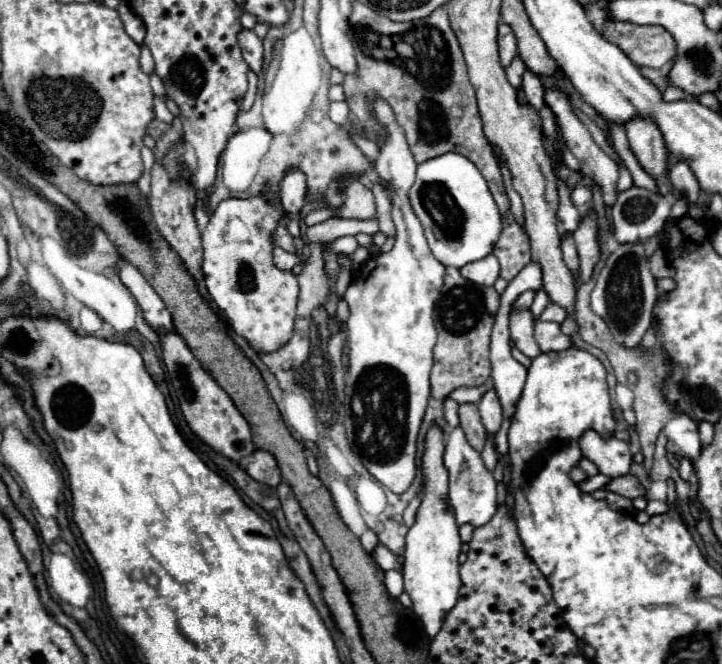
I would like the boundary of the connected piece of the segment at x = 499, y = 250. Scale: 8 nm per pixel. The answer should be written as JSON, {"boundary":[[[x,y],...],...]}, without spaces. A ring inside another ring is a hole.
{"boundary":[[[354,3],[350,25],[352,25],[352,37],[356,31],[354,49],[358,59],[358,73],[346,75],[342,85],[346,93],[346,103],[350,105],[350,119],[344,127],[346,129],[368,127],[380,131],[378,123],[370,113],[370,103],[368,103],[370,95],[380,95],[392,105],[398,123],[406,131],[410,151],[418,163],[424,163],[428,159],[434,159],[450,151],[468,157],[486,179],[490,193],[502,211],[504,229],[498,243],[494,245],[494,255],[500,261],[500,277],[512,281],[520,273],[520,269],[528,265],[528,261],[532,261],[530,243],[528,235],[514,221],[510,213],[510,201],[504,193],[500,167],[482,131],[482,119],[478,113],[474,87],[468,79],[458,39],[450,29],[450,19],[446,9],[440,7],[428,17],[418,21],[396,23],[362,3]]]}

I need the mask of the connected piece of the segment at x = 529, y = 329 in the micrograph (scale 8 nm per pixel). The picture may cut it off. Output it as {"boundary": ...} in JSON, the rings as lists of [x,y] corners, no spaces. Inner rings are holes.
{"boundary":[[[530,309],[510,313],[510,333],[512,333],[514,345],[530,359],[542,353],[534,339],[534,315],[530,313]]]}

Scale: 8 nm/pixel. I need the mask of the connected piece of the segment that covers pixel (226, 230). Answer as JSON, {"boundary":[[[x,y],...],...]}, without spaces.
{"boundary":[[[266,195],[252,197],[252,199],[226,199],[222,201],[216,211],[212,213],[208,225],[202,231],[202,245],[204,245],[204,275],[206,287],[222,315],[228,319],[230,327],[250,341],[250,345],[258,351],[270,353],[278,349],[292,337],[294,329],[294,315],[296,315],[296,301],[298,301],[298,281],[292,271],[280,271],[272,263],[272,233],[282,221],[284,211],[280,203],[272,203]]]}

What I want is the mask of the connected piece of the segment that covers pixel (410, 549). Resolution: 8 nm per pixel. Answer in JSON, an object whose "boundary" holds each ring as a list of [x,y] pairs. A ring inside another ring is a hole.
{"boundary":[[[432,425],[424,439],[424,455],[422,455],[422,503],[416,513],[416,523],[408,529],[406,535],[406,551],[404,551],[404,591],[412,599],[414,613],[422,619],[428,637],[432,639],[442,625],[444,613],[452,609],[458,601],[460,575],[458,575],[458,555],[460,555],[460,535],[458,525],[452,517],[452,509],[448,505],[448,469],[444,467],[444,443],[446,435],[438,425]]]}

